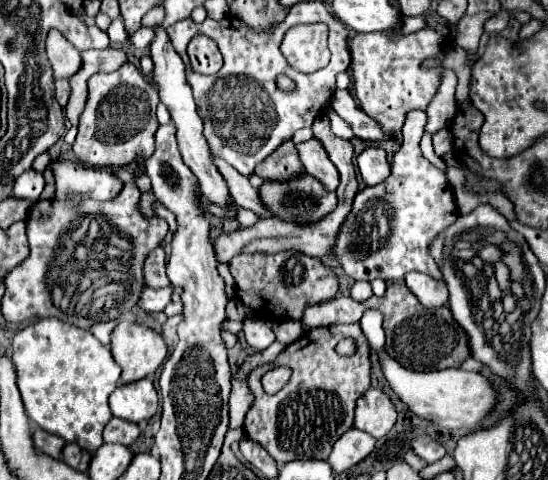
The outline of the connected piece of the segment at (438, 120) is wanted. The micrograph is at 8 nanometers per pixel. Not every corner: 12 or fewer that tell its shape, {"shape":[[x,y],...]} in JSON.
{"shape":[[445,70],[427,108],[431,134],[455,116],[457,74]]}

